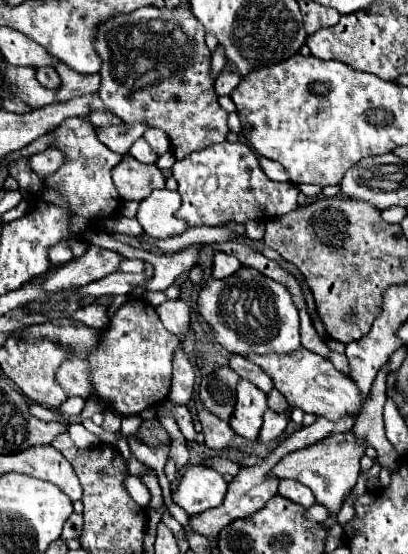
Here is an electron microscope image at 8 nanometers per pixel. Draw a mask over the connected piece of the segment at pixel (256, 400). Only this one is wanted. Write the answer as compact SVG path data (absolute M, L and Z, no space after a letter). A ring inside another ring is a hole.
M239 377L237 405L229 419L233 431L245 439L257 439L263 425L265 409L267 409L267 393L251 385L251 381L243 381L243 377Z

